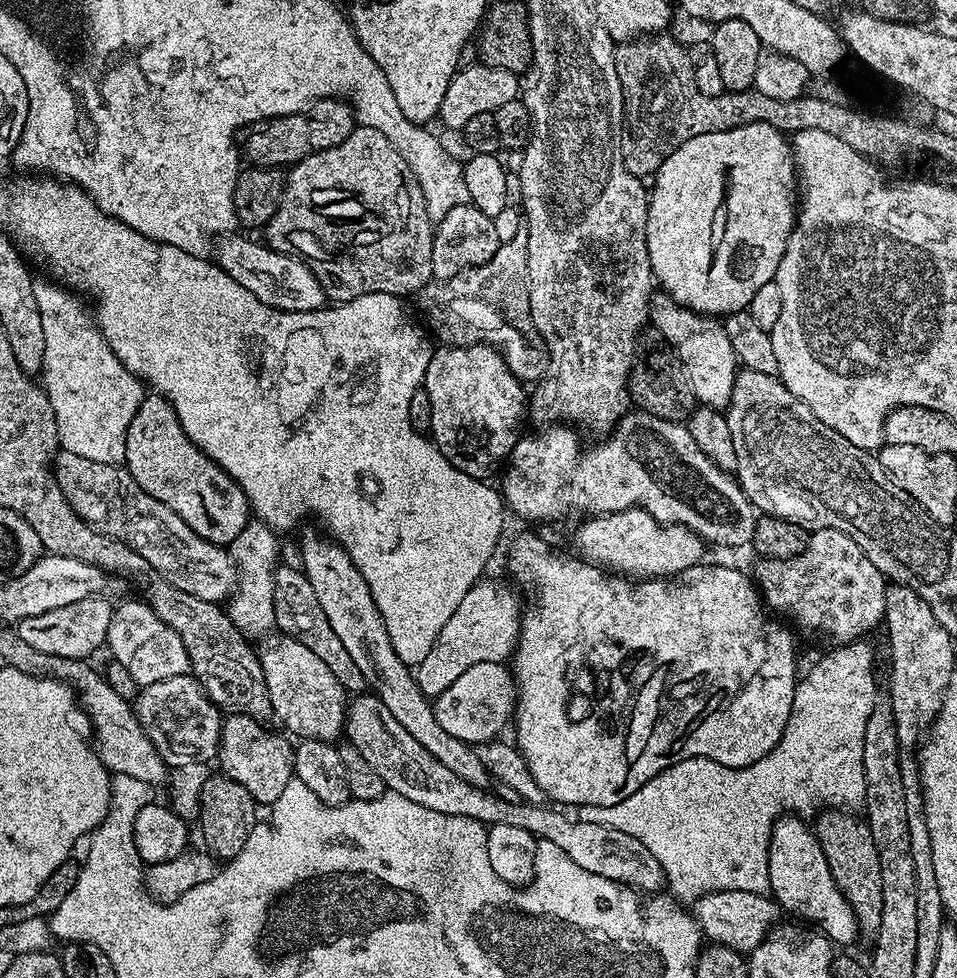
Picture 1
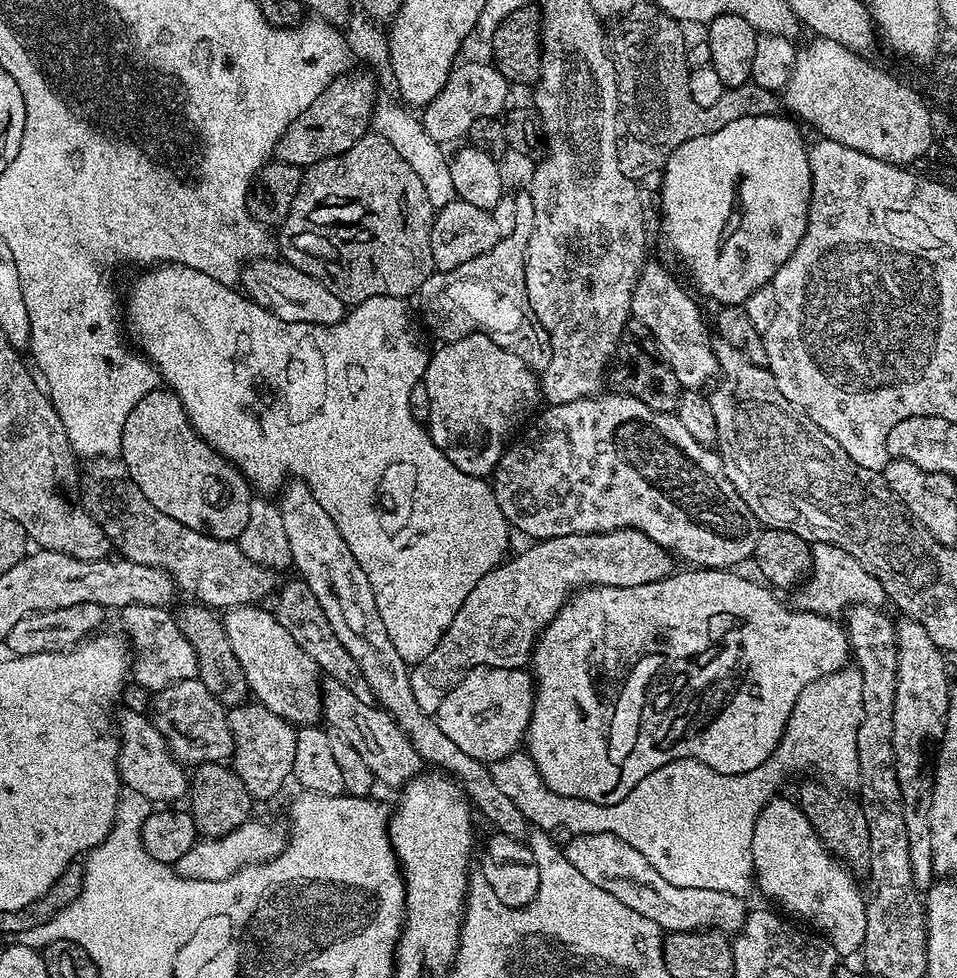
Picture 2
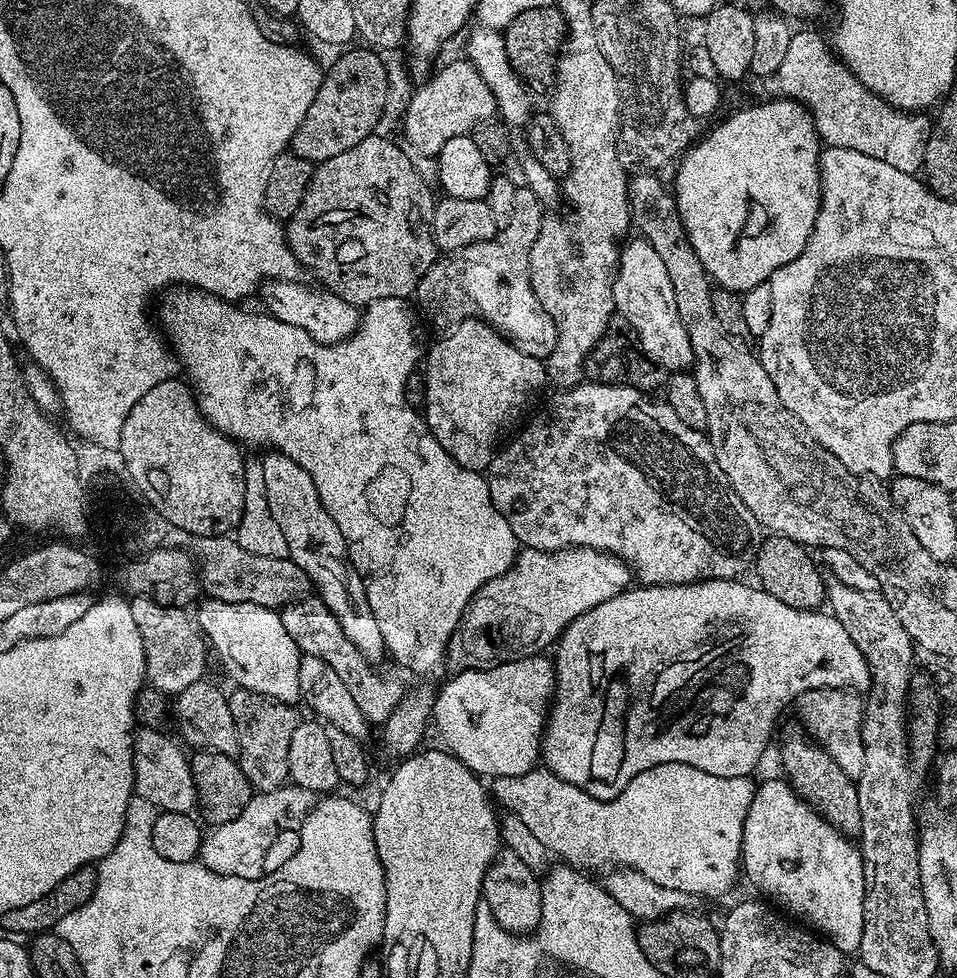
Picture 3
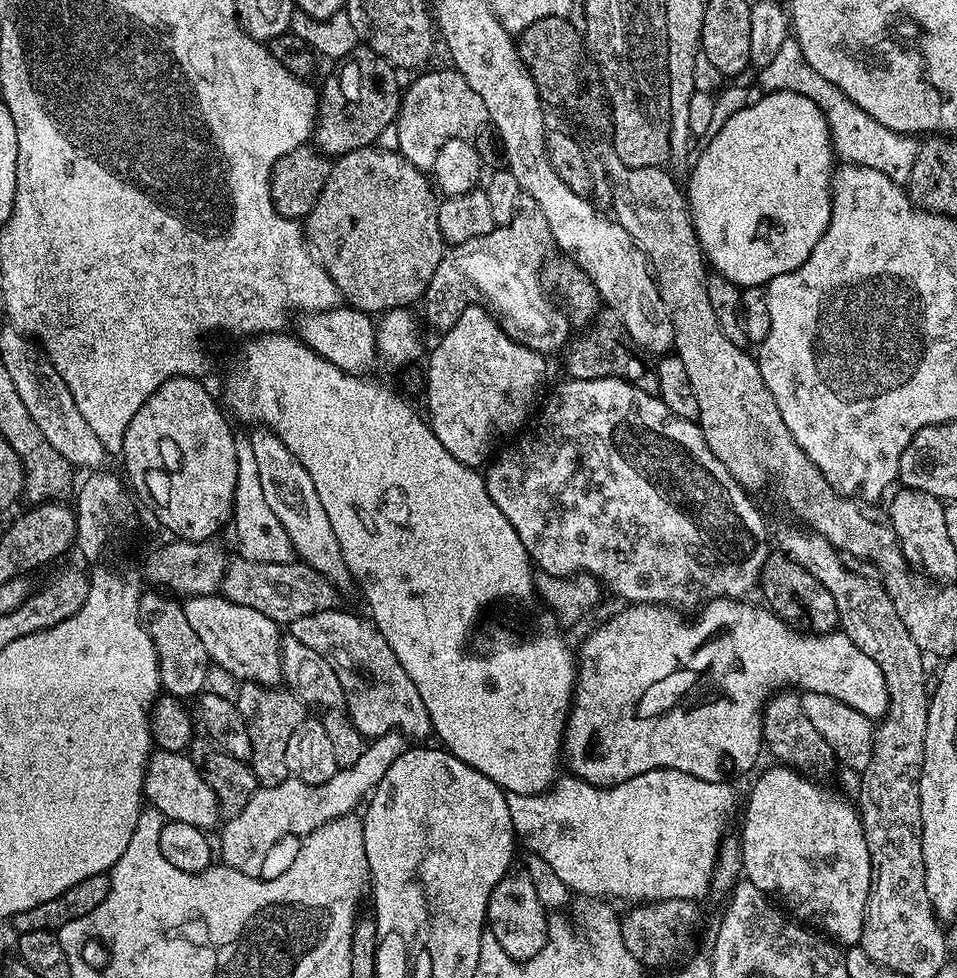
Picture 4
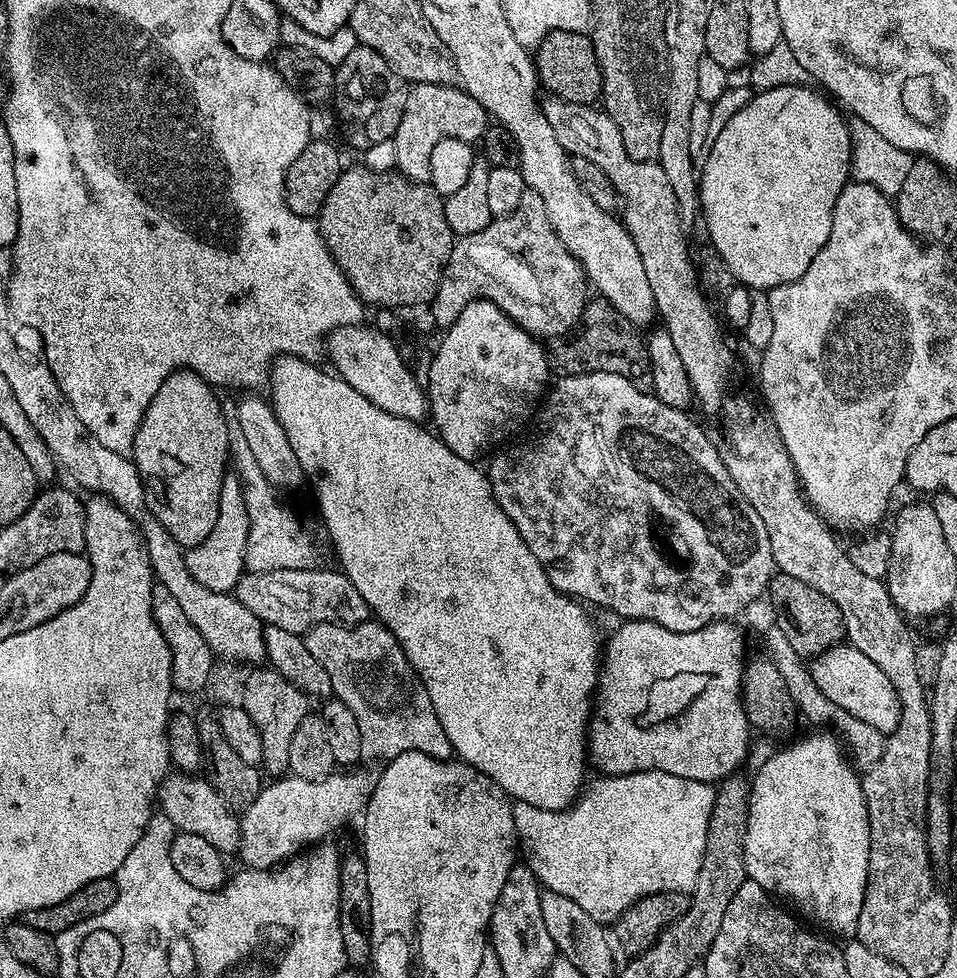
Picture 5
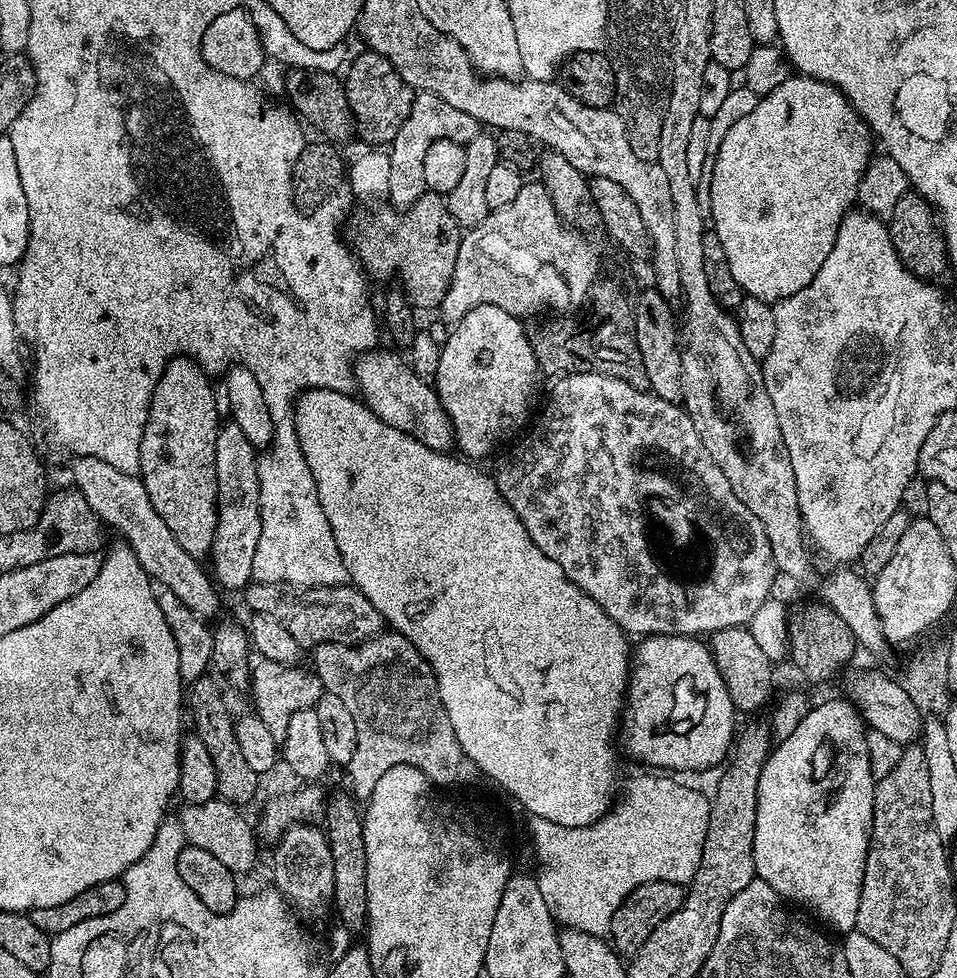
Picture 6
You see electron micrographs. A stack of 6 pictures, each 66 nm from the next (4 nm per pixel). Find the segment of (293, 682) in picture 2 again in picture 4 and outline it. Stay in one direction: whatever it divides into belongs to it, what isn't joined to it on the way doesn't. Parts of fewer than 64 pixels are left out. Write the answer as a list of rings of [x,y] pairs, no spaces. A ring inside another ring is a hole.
[[[223,595],[190,596],[183,601],[186,619],[194,634],[206,646],[206,654],[213,665],[224,672],[237,676],[237,681],[250,684],[276,686],[281,683],[280,641],[281,625],[274,623],[266,614],[250,610],[250,606],[238,606],[224,599]]]

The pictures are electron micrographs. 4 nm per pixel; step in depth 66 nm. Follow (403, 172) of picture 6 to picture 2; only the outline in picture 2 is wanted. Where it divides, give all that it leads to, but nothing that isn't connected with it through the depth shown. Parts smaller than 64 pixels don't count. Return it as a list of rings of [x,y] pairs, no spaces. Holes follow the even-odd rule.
[[[457,63],[446,78],[446,86],[442,86],[442,90],[438,90],[435,98],[422,109],[426,134],[430,134],[434,143],[441,146],[447,146],[451,140],[463,141],[476,119],[499,117],[505,111],[509,103],[508,88],[510,89],[510,81],[491,63]]]

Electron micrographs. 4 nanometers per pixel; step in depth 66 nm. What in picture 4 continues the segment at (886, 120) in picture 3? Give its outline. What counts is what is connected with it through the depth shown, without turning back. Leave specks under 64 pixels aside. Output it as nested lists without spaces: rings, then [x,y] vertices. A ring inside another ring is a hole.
[[[789,36],[773,61],[759,69],[757,76],[759,76],[758,80],[763,93],[802,94],[803,97],[810,98],[824,112],[828,128],[831,130],[833,151],[841,161],[866,166],[868,169],[881,170],[882,174],[886,174],[888,178],[901,186],[908,182],[917,158],[919,141],[907,133],[896,132],[890,130],[888,126],[883,126],[877,119],[858,107],[838,86],[834,86],[832,82],[818,74],[806,62],[805,55],[802,54],[795,37]]]

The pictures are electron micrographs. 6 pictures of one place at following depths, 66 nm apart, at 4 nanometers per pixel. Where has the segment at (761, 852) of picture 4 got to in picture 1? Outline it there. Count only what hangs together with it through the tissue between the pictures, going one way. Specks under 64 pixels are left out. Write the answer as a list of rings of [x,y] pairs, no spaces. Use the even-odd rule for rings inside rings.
[[[785,814],[772,826],[772,839],[768,841],[768,886],[771,895],[785,913],[793,912],[794,915],[801,916],[804,919],[801,921],[815,926],[832,941],[833,945],[852,944],[856,936],[861,935],[860,924],[856,920],[850,902],[846,902],[842,890],[838,890],[834,882],[834,874],[830,874],[828,859],[820,841],[816,839],[815,831],[809,825],[807,828],[803,823],[807,824],[799,815]]]

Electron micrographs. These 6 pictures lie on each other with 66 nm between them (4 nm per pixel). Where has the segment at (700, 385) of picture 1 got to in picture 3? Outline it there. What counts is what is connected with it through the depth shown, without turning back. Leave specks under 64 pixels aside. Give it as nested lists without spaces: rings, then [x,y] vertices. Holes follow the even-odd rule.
[[[629,239],[618,252],[618,263],[612,277],[616,312],[624,315],[623,323],[632,329],[641,352],[649,361],[669,373],[691,369],[694,361],[690,334],[678,314],[674,282],[670,282],[670,274],[666,274],[666,262],[662,262],[658,250],[654,250],[649,240],[635,239]]]

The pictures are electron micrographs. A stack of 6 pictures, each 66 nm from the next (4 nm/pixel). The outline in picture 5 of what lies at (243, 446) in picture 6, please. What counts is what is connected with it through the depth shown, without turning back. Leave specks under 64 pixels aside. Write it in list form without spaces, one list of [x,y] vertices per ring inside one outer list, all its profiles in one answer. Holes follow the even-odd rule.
[[[225,475],[218,504],[218,522],[214,522],[214,530],[210,530],[210,538],[206,538],[206,542],[185,551],[184,561],[190,574],[198,582],[202,582],[206,590],[231,593],[246,571],[244,559],[249,534],[250,514],[246,512],[244,486],[240,483],[239,475]]]

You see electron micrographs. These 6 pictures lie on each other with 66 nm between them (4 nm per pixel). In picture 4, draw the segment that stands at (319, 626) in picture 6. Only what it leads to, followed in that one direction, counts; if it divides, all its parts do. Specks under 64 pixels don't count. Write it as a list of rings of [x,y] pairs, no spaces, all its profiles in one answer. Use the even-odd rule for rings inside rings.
[[[236,558],[224,571],[222,595],[238,606],[250,606],[250,610],[266,614],[266,618],[278,625],[290,626],[303,616],[335,609],[338,590],[326,577],[318,574],[318,570],[303,562],[279,564]]]

